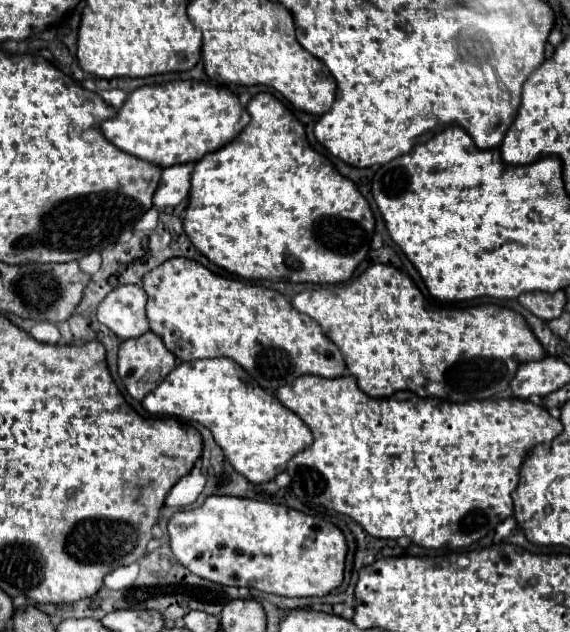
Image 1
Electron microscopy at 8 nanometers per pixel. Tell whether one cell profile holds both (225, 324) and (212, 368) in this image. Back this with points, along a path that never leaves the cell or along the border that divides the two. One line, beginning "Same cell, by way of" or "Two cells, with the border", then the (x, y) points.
Two cells, with the border (178, 363), (195, 361), (196, 359), (225, 357), (242, 367), (264, 391), (275, 394)

